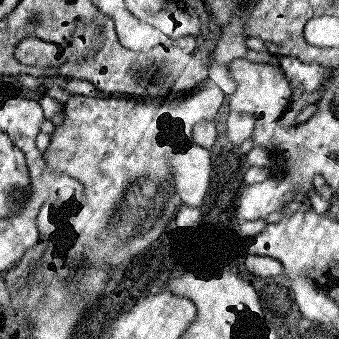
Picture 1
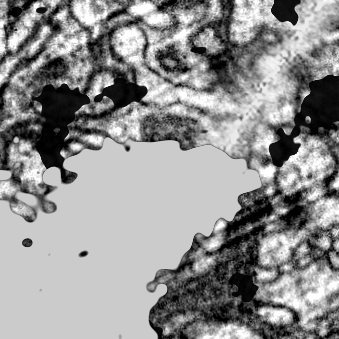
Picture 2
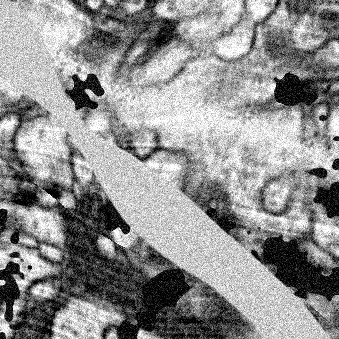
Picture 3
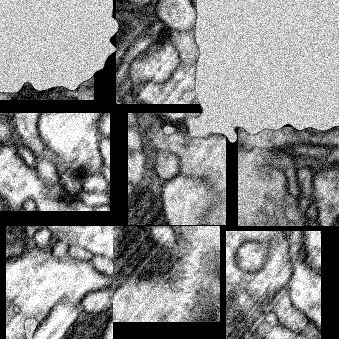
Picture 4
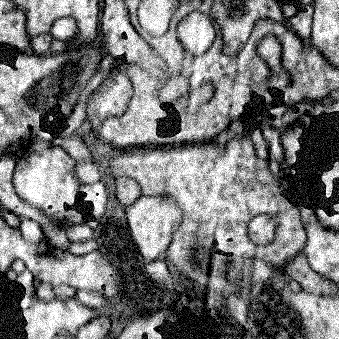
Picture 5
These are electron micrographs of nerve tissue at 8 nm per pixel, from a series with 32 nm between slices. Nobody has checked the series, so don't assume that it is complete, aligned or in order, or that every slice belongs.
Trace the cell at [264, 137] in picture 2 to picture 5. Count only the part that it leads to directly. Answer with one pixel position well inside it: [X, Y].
[89, 174]

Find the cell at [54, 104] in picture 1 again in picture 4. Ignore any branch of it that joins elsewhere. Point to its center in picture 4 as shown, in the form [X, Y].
[304, 178]

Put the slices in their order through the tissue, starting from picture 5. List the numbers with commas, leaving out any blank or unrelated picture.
5, 4, 3, 1, 2

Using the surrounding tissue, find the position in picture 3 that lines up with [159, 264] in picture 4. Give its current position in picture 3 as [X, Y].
[103, 275]

